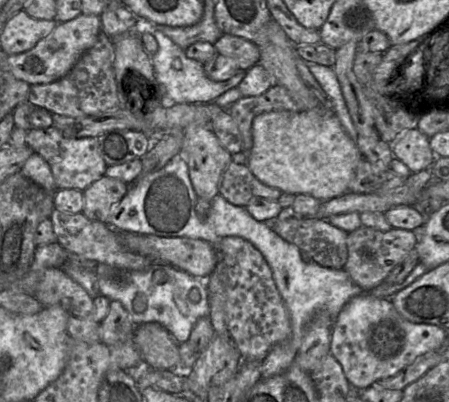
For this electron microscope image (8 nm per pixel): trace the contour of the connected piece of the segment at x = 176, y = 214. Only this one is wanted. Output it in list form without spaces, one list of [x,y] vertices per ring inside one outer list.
[[[182,153],[175,155],[162,169],[141,175],[124,197],[114,206],[106,223],[115,231],[128,231],[160,237],[187,237],[216,245],[222,238],[235,236],[249,241],[262,254],[272,270],[276,287],[289,312],[291,336],[275,345],[261,361],[261,379],[284,372],[299,351],[308,324],[317,311],[324,311],[335,320],[347,302],[365,293],[345,270],[325,268],[306,262],[300,249],[280,237],[271,227],[254,219],[245,207],[235,206],[221,194],[211,201],[205,218],[196,213],[197,195],[190,180],[188,164]]]

